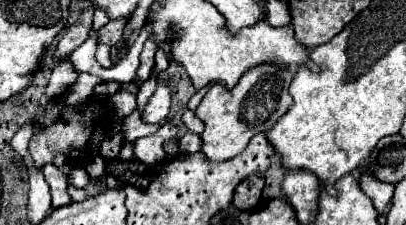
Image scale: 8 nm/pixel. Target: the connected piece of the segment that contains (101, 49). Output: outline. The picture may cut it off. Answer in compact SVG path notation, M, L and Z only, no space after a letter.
M99 45L97 47L97 55L95 55L95 59L99 61L99 65L101 67L105 67L105 69L109 69L109 67L113 67L115 63L111 61L111 51L109 51L109 45Z

